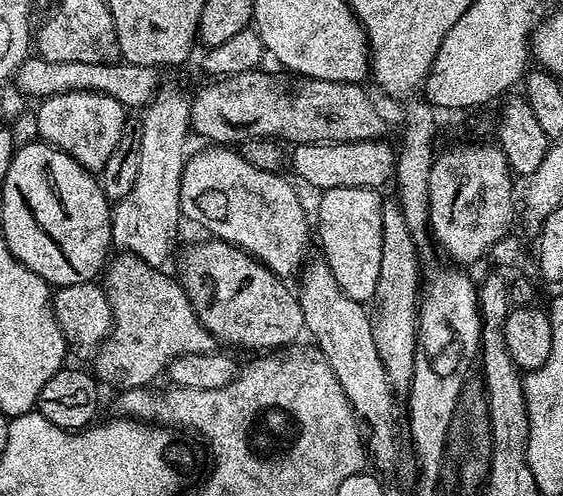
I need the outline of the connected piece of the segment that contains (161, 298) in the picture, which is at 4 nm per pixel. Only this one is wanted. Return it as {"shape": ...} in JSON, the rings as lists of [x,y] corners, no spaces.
{"shape":[[[126,253],[116,254],[108,262],[101,286],[107,292],[111,310],[111,332],[93,356],[93,374],[100,384],[108,383],[114,389],[150,387],[156,382],[154,379],[158,375],[162,376],[167,366],[177,357],[216,350],[217,340],[211,336],[209,329],[205,329],[205,325],[201,325],[189,297],[183,291],[183,284],[178,278],[171,276],[170,279],[165,272],[141,261],[141,257]]]}

